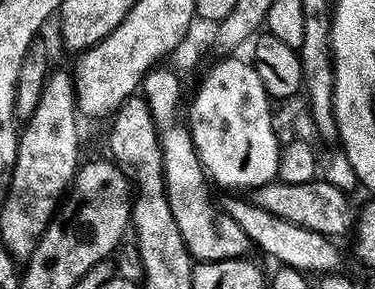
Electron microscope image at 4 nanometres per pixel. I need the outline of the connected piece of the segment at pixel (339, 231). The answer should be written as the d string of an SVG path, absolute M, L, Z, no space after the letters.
M317 179L305 185L291 185L282 180L275 180L255 190L254 203L262 207L262 211L270 211L270 215L278 215L278 219L286 219L286 223L294 223L294 227L306 227L306 231L314 231L329 239L341 239L353 232L358 220L358 205L351 201L352 197L337 187L331 180Z

